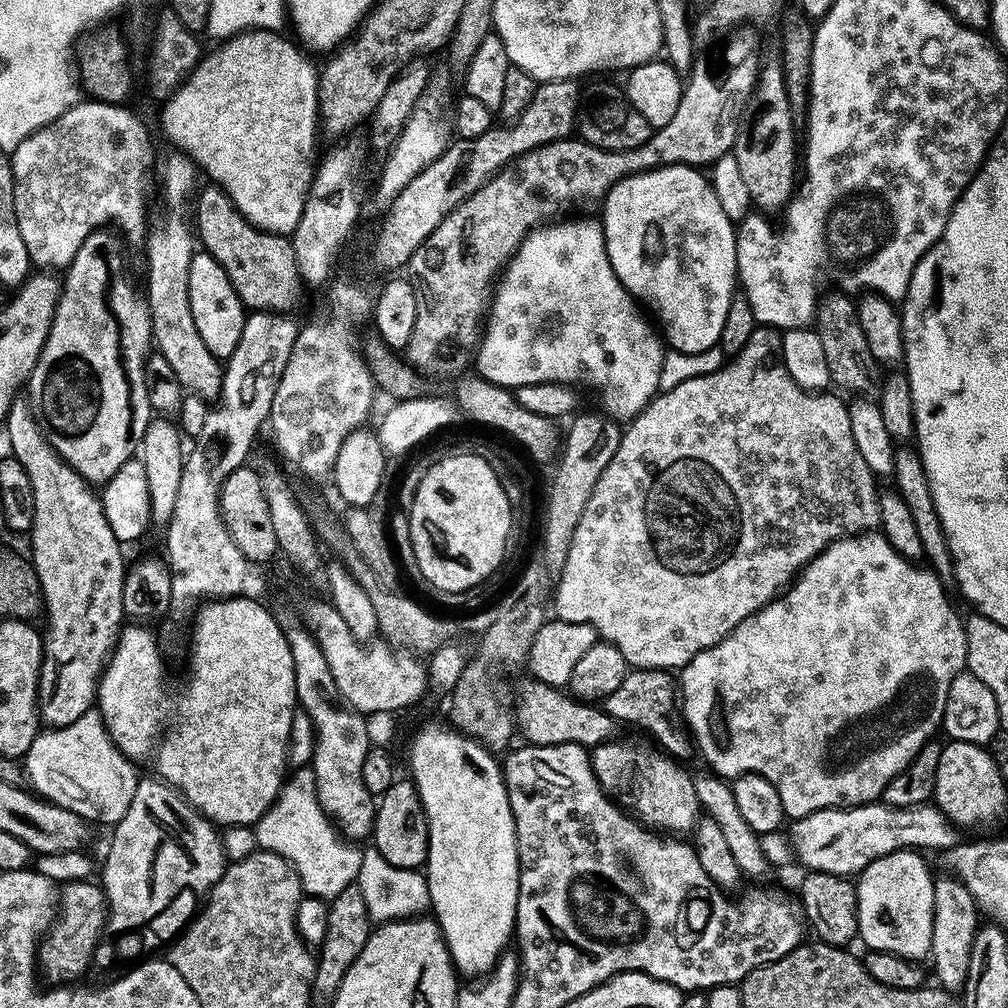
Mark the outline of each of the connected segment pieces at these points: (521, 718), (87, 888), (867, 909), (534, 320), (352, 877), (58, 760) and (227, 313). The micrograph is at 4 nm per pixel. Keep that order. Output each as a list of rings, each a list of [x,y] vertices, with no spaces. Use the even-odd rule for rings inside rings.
[[[525,678],[517,688],[515,686],[514,692],[515,723],[518,725],[519,735],[524,735],[529,745],[580,744],[591,750],[596,745],[613,739],[614,721],[603,707],[595,703],[575,699],[540,680],[531,678]]]
[[[72,880],[59,889],[59,907],[52,926],[43,935],[37,947],[37,959],[41,970],[52,982],[72,982],[93,963],[96,947],[104,924],[108,922],[107,896],[103,887],[92,880]]]
[[[897,849],[864,868],[856,880],[859,939],[878,946],[879,951],[917,962],[932,950],[934,886],[934,878],[919,856],[913,849]]]
[[[599,219],[564,220],[561,224],[547,224],[533,228],[525,236],[499,277],[500,285],[496,288],[496,297],[493,300],[491,297],[490,307],[486,312],[486,323],[483,325],[482,335],[479,337],[478,347],[474,353],[475,371],[489,383],[498,384],[501,388],[509,390],[520,390],[527,384],[554,383],[571,386],[585,384],[586,387],[600,392],[600,400],[605,408],[603,411],[609,417],[620,422],[631,421],[632,417],[637,416],[651,402],[653,396],[657,395],[659,374],[662,372],[663,358],[666,353],[665,345],[657,329],[655,332],[648,325],[647,318],[640,313],[641,305],[624,289],[622,282],[614,274],[608,251],[604,245],[604,230],[601,221]]]
[[[310,766],[298,769],[281,785],[275,802],[264,812],[262,818],[254,826],[257,847],[267,852],[278,853],[299,874],[301,889],[315,899],[331,900],[349,887],[360,875],[364,854],[355,843],[340,837],[339,831],[332,823],[331,817],[325,814],[317,797],[317,778]]]
[[[96,710],[82,714],[82,718],[78,718],[78,722],[70,722],[70,726],[48,728],[37,734],[27,756],[23,757],[22,768],[28,771],[28,780],[33,784],[31,787],[43,799],[61,804],[86,822],[97,820],[100,824],[114,826],[123,818],[126,810],[130,810],[130,802],[134,802],[134,790],[138,783],[137,765],[113,744],[104,718]]]
[[[207,252],[195,253],[188,275],[188,293],[190,294],[190,310],[194,314],[194,326],[198,326],[198,334],[202,342],[217,358],[227,358],[234,354],[234,346],[242,338],[242,328],[246,319],[244,303],[238,298],[226,270],[218,266],[218,262]]]

